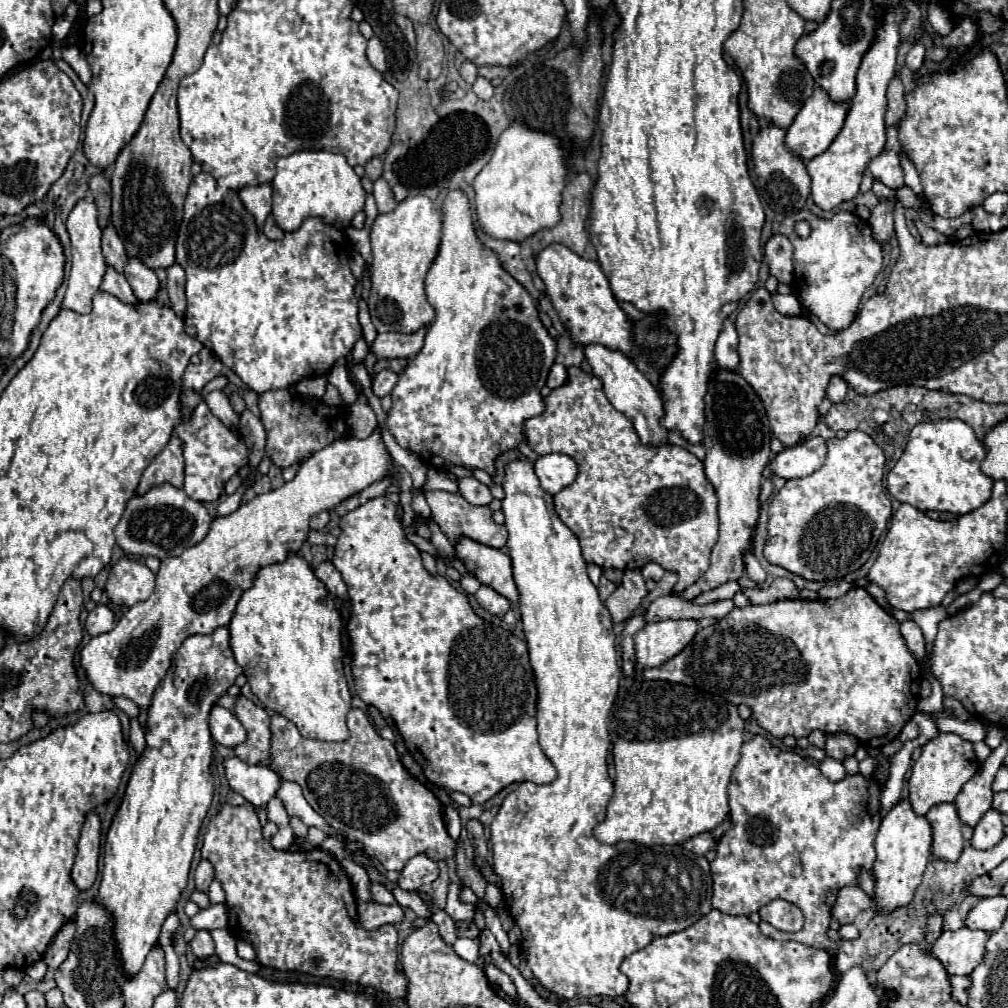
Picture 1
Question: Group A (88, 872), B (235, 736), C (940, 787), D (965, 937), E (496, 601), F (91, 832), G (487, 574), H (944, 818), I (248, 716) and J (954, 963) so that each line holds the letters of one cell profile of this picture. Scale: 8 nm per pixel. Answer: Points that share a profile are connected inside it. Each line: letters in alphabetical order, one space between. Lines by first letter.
A F
B
C
D J
E
G
H
I

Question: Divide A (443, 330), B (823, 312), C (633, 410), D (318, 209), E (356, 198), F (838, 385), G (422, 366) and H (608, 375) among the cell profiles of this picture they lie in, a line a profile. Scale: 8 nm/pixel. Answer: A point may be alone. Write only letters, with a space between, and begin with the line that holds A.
A G
B
C H
D E
F

